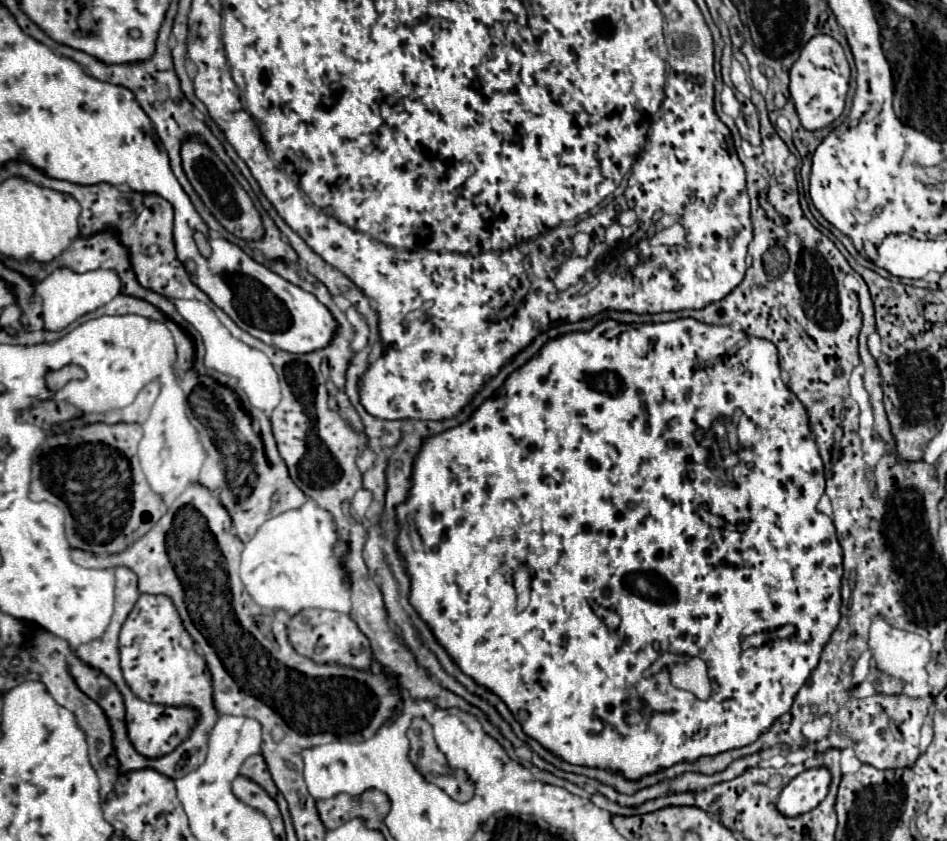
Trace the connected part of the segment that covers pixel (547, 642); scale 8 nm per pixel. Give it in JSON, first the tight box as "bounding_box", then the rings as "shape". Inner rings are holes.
{"bounding_box":[396,318,842,780],"shape":[[[608,318],[598,322],[588,332],[570,332],[548,340],[540,352],[516,372],[512,372],[506,382],[464,424],[442,434],[422,438],[420,450],[412,464],[412,486],[408,490],[408,498],[396,506],[396,522],[400,530],[396,546],[400,554],[404,554],[404,562],[412,578],[408,596],[412,608],[420,614],[420,618],[424,618],[424,622],[428,622],[428,626],[432,626],[432,634],[436,634],[436,640],[444,646],[444,650],[448,650],[450,658],[460,666],[460,670],[476,684],[494,692],[510,708],[526,736],[534,738],[548,752],[568,764],[612,770],[620,772],[626,780],[640,780],[680,762],[696,762],[702,756],[716,756],[748,746],[768,732],[776,718],[790,710],[796,692],[804,686],[816,668],[820,654],[841,616],[842,550],[836,538],[836,528],[832,526],[832,518],[824,512],[818,512],[816,508],[824,496],[824,490],[824,462],[816,450],[816,442],[808,426],[808,412],[796,394],[792,394],[792,390],[788,390],[788,386],[782,382],[778,350],[772,342],[766,338],[752,338],[744,334],[744,330],[732,330],[732,326],[708,326],[706,322],[694,318],[678,318],[658,324],[620,324]],[[714,422],[732,422],[732,432],[736,434],[738,444],[728,450],[728,454],[724,454],[724,464],[736,462],[736,470],[732,470],[732,474],[728,474],[724,466],[716,464],[716,456],[710,448],[708,458],[700,462],[700,472],[696,470],[692,442],[700,442],[700,430],[708,432]],[[690,424],[692,438],[688,438],[688,442],[676,442],[684,430],[690,430]],[[700,504],[704,504],[710,512],[720,514],[730,524],[730,530],[704,522],[698,514]],[[784,624],[796,626],[794,638],[779,639],[760,648],[742,650],[744,638],[768,632],[770,628],[780,628]],[[658,638],[677,639],[680,646],[676,646],[677,652],[674,653],[700,657],[706,662],[712,682],[710,700],[702,702],[696,696],[674,688],[670,684],[668,672],[664,670],[648,680],[642,680],[642,692],[638,692],[642,698],[638,702],[626,702],[624,698],[620,704],[614,704],[614,690],[626,690],[630,684],[628,680],[632,680],[634,674],[636,678],[642,678],[638,674],[640,670],[644,672],[644,666],[650,666],[652,658],[642,662],[640,656],[646,650],[658,650],[652,646]],[[644,706],[650,712],[650,720],[646,712],[646,732],[642,732]]]}

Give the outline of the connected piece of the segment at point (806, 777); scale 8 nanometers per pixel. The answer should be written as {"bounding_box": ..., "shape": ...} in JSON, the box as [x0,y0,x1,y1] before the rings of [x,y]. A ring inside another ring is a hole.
{"bounding_box":[778,768,830,818],"shape":[[[812,768],[790,780],[778,796],[778,812],[786,818],[796,818],[814,810],[828,794],[830,772],[826,768]]]}

